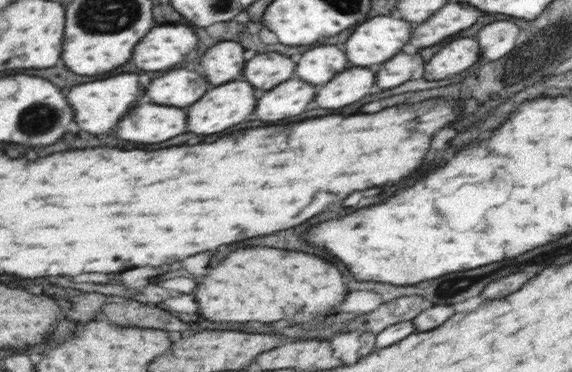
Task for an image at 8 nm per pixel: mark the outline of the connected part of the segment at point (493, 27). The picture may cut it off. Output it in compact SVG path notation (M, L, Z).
M497 20L479 30L477 42L481 48L481 58L487 60L497 60L505 56L513 46L515 46L515 36L517 36L517 26L513 22Z

